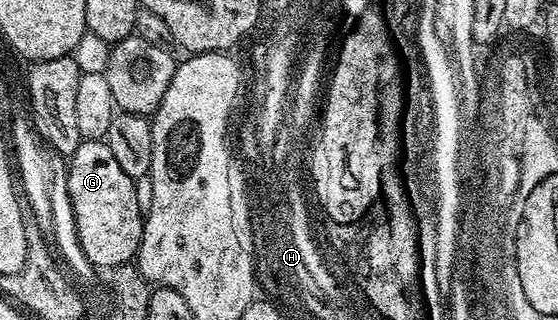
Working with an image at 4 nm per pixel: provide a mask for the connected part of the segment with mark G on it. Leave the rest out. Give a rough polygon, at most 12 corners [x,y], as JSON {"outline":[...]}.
{"outline":[[104,141],[67,162],[77,235],[116,269],[144,234],[136,182]]}

